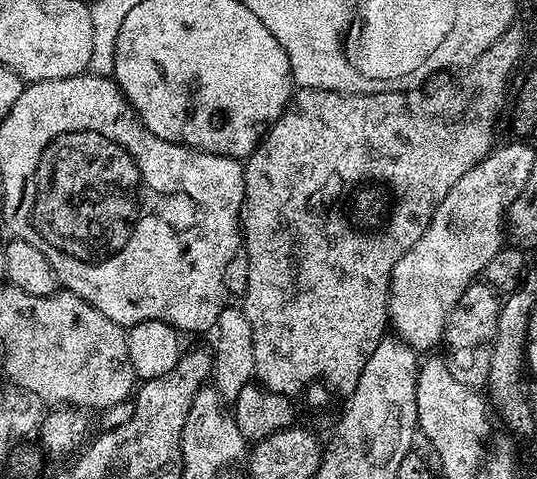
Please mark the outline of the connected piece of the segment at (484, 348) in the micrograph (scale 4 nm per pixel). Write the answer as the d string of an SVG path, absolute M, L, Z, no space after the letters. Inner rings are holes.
M476 280L457 300L453 312L447 321L447 330L443 334L443 342L447 346L445 361L451 374L464 386L479 388L486 383L489 376L489 360L491 345L497 336L497 316L501 305L500 295L486 281Z

